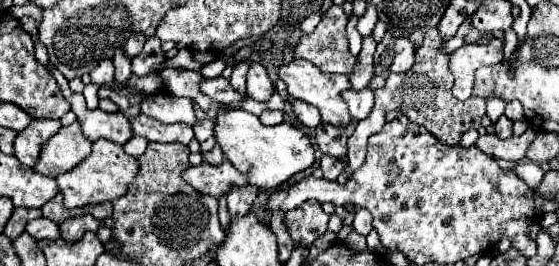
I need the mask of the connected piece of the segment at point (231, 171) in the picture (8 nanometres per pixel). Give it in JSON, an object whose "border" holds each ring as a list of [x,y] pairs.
{"border":[[[203,161],[199,167],[189,167],[183,177],[199,193],[205,193],[217,199],[221,195],[227,195],[233,187],[245,187],[249,183],[247,181],[249,173],[237,171],[235,165],[231,165],[229,161],[223,161],[221,165],[209,165]]]}

